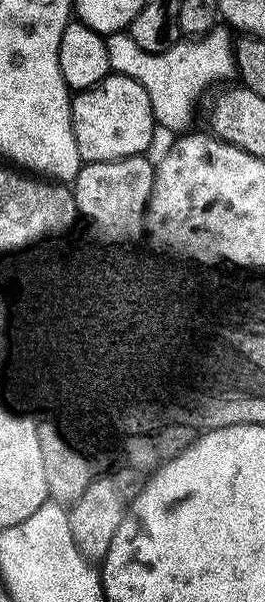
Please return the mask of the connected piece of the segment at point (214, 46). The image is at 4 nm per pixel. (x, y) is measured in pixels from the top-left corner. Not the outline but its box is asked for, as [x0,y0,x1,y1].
[106,28,236,132]

